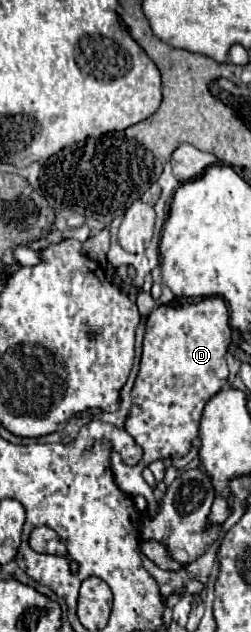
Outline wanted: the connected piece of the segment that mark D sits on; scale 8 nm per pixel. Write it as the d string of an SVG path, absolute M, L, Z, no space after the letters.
M204 298L184 306L158 306L146 320L144 352L140 372L132 390L132 414L126 420L126 432L144 450L140 464L128 466L112 462L118 488L126 494L142 494L148 500L146 514L154 518L156 500L152 488L144 482L142 470L162 458L186 456L198 438L198 424L204 404L228 382L226 352L230 346L228 308L222 298Z

